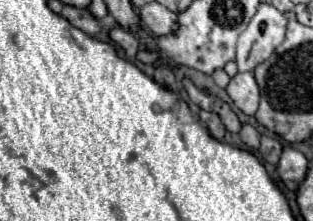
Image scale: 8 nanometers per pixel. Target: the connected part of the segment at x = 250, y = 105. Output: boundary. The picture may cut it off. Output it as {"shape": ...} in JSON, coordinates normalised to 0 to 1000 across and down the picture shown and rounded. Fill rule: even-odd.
{"shape":[[[757,330],[719,394],[725,430],[783,520],[815,520],[827,484],[827,394],[808,330]]]}

